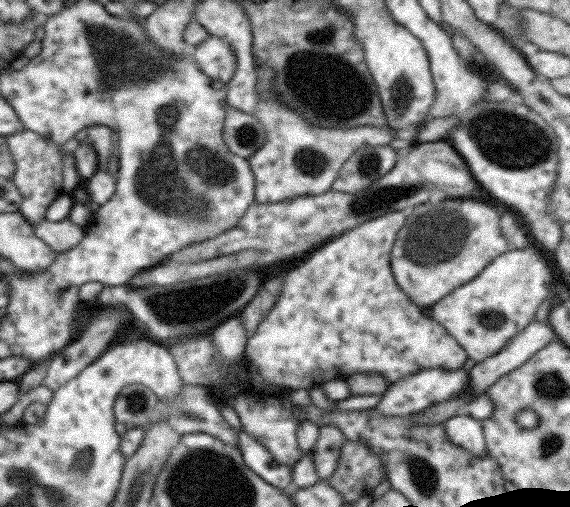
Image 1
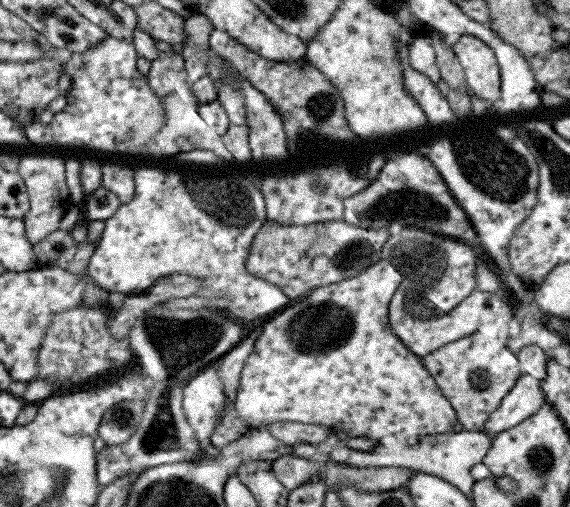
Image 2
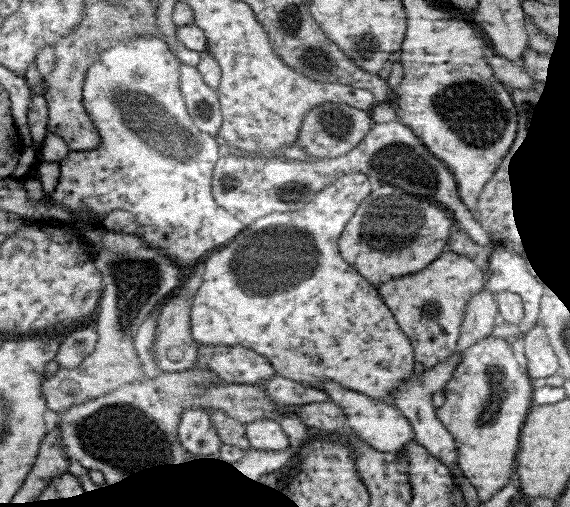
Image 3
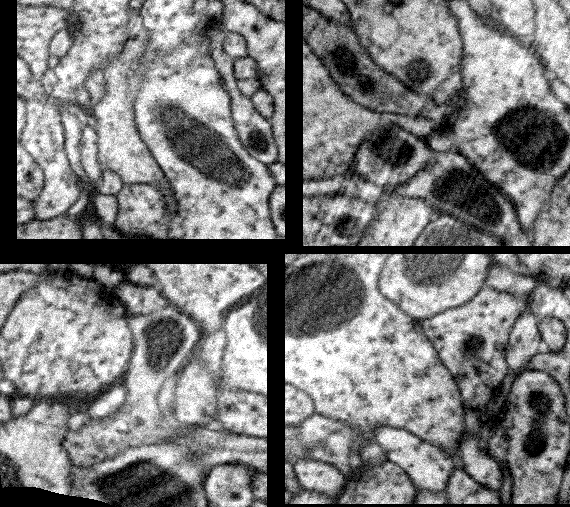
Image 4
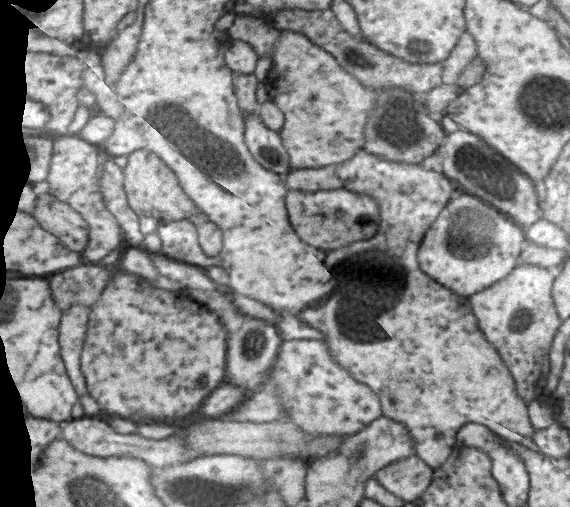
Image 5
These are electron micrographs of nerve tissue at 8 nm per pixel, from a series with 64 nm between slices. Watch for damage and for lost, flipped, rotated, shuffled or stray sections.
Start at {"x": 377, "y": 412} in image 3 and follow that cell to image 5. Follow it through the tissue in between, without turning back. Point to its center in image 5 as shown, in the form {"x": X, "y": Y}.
{"x": 510, "y": 470}

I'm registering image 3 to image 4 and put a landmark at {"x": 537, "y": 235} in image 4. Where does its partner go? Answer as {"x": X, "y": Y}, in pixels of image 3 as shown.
{"x": 476, "y": 209}

